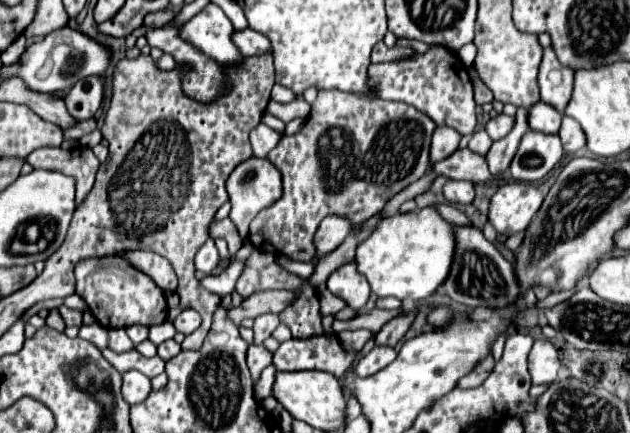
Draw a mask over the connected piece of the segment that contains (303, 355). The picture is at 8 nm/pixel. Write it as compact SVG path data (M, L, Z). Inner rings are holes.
M338 335L290 339L274 353L274 367L278 371L318 369L340 379L352 367L356 355L356 351L346 351L342 347Z

